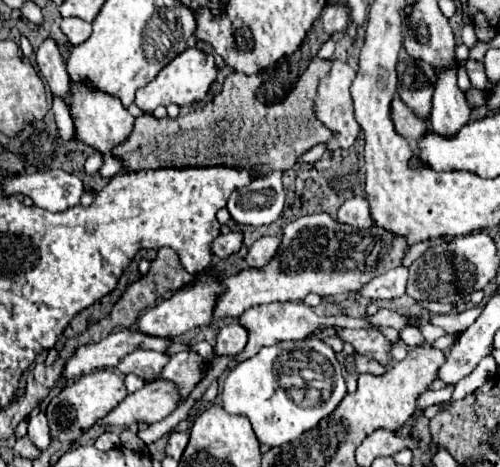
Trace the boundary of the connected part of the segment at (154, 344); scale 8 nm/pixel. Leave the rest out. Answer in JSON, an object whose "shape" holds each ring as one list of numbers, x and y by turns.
{"shape":[[120,330,112,332,98,344,80,346,76,354,66,362,66,378,78,378,98,368,114,368,126,354,134,350,156,350,166,352,172,344,172,338,154,338,142,334,140,330]]}

